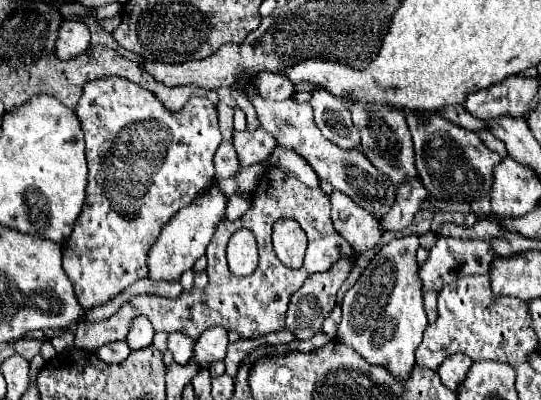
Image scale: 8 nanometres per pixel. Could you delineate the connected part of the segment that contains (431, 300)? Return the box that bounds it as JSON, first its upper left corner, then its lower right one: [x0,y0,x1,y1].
[425,293,437,323]

